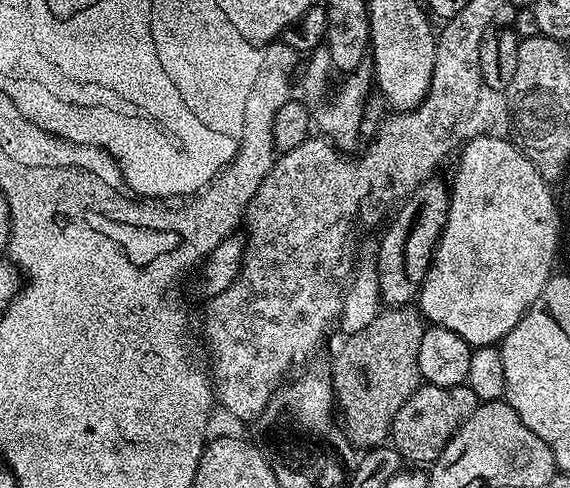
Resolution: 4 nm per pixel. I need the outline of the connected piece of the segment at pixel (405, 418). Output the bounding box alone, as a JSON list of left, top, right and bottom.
[390,384,478,464]

